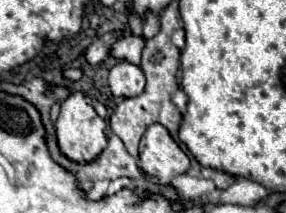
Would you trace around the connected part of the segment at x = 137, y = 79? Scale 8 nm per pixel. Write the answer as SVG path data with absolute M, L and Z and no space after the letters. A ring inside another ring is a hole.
M120 62L110 70L108 86L116 98L136 98L144 92L146 86L144 72L138 66Z

